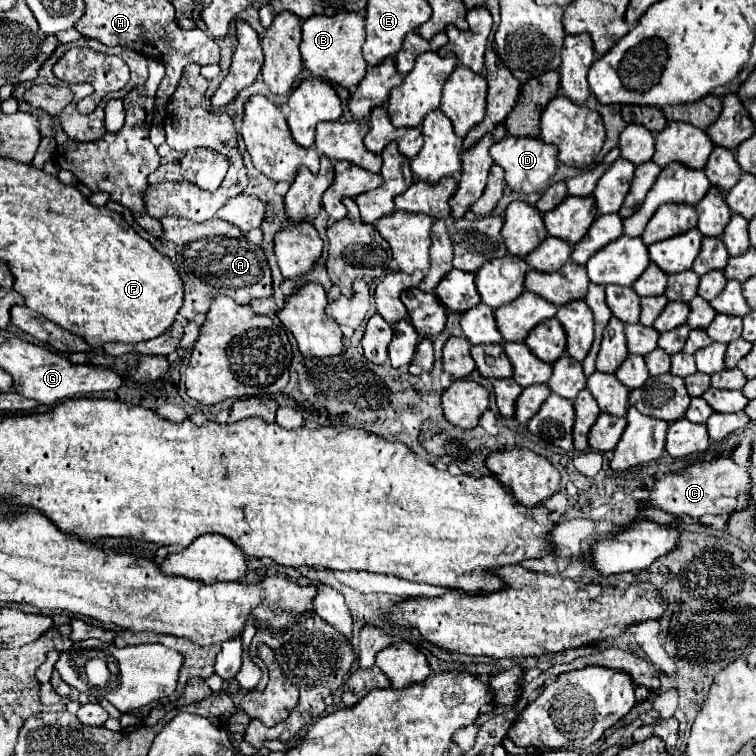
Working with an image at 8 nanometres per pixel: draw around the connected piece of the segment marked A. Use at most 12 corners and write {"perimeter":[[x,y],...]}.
{"perimeter":[[164,216],[154,248],[184,282],[186,320],[212,298],[272,296],[266,254],[218,218]]}

